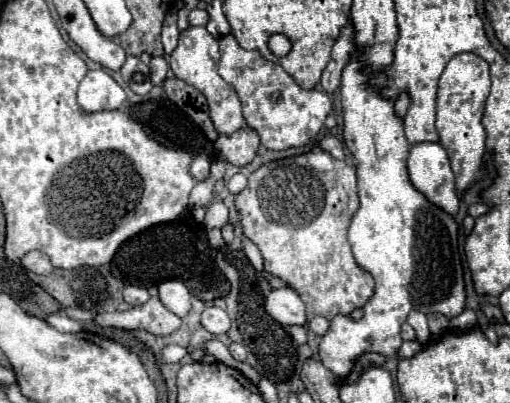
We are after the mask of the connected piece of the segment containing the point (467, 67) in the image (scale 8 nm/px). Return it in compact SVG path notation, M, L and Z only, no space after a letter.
M458 54L454 56L438 86L438 106L436 106L436 130L440 134L440 144L446 148L450 156L452 170L456 174L456 188L462 192L468 188L472 182L480 180L484 176L484 166L482 166L482 156L484 156L484 140L486 132L480 124L482 110L484 110L484 100L490 92L490 76L486 62L480 60L476 54Z

